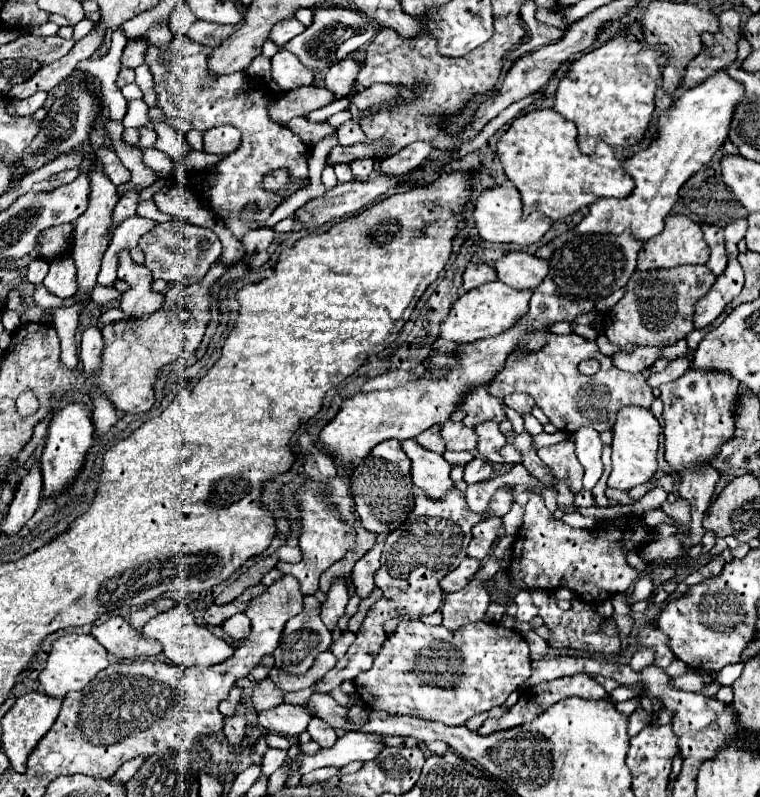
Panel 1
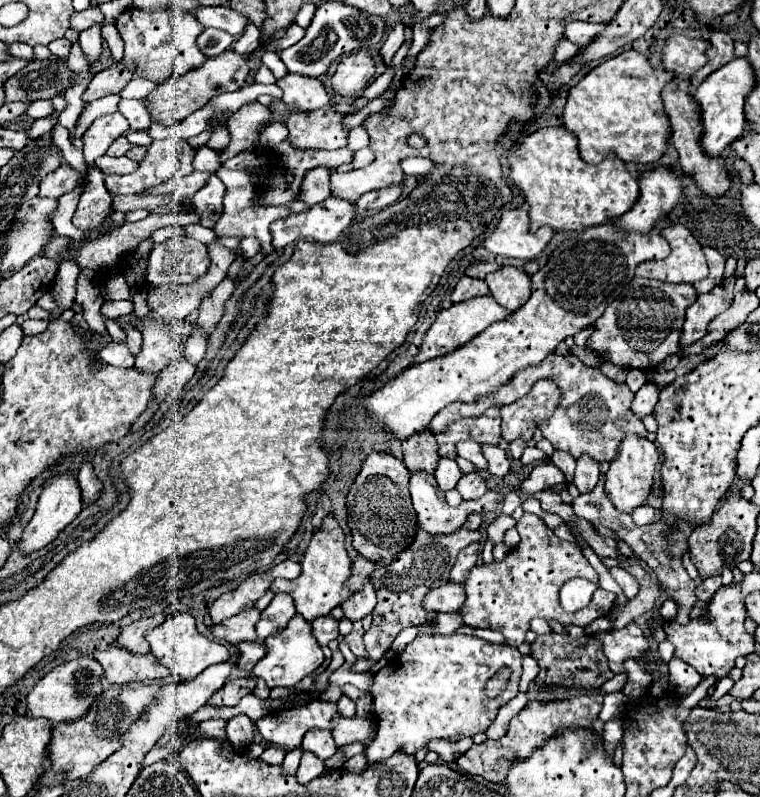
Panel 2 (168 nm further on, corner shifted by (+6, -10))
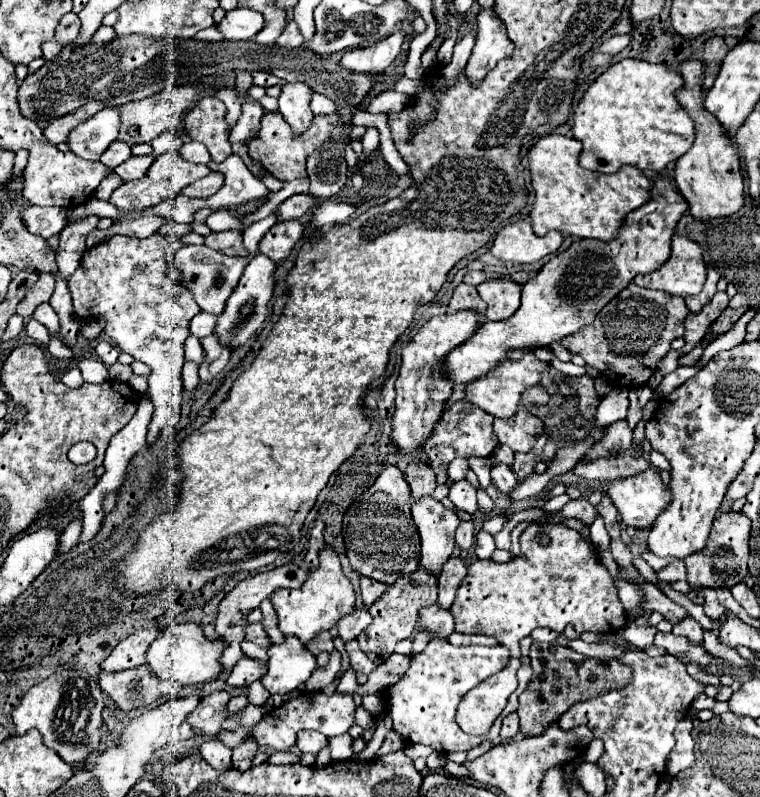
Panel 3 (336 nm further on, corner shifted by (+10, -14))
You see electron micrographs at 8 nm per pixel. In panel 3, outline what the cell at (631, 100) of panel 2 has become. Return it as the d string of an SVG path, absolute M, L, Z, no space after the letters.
M644 60L612 64L580 100L574 112L572 134L584 144L580 164L586 170L612 174L630 164L648 172L662 172L694 144L694 120L678 104L674 92L684 86L678 72Z

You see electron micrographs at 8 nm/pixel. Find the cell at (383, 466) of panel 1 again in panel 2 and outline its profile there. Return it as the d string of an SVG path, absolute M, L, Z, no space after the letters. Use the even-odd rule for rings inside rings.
M374 452L362 462L362 470L352 482L352 488L346 498L348 506L348 526L352 530L352 546L360 552L360 556L372 562L390 562L400 550L408 548L416 536L416 514L410 502L408 492L410 472L404 468L404 460L386 454ZM410 520L410 524L408 524ZM390 522L390 526L388 526Z

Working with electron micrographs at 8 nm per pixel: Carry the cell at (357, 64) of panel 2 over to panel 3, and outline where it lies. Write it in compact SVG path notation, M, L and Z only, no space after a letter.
M396 30L388 38L376 42L374 46L346 50L340 64L354 72L366 72L366 74L384 72L400 54L402 42L404 42L404 32Z

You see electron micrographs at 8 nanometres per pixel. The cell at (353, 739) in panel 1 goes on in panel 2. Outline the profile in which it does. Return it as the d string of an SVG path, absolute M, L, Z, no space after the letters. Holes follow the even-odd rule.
M458 632L452 636L418 634L416 640L398 654L394 664L390 662L374 674L370 694L372 714L376 718L376 736L364 750L368 764L378 764L402 748L406 754L414 754L432 738L460 740L486 730L494 722L500 706L518 694L520 676L522 654L518 648L508 644L490 644L478 636ZM504 668L510 668L512 672L506 690L488 700L484 696L486 682Z

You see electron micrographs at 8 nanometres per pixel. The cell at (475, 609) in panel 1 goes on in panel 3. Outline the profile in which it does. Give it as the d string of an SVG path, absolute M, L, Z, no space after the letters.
M480 530L480 532L476 534L476 556L478 556L480 560L484 560L484 558L490 558L494 550L496 550L494 538L492 538L486 530Z

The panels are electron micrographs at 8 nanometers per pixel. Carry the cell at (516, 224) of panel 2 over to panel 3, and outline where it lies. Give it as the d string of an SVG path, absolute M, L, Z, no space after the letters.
M518 220L514 224L504 226L494 242L490 252L500 260L510 262L538 262L548 254L554 254L562 244L560 232L548 232L544 238L538 238L532 232L530 222Z

